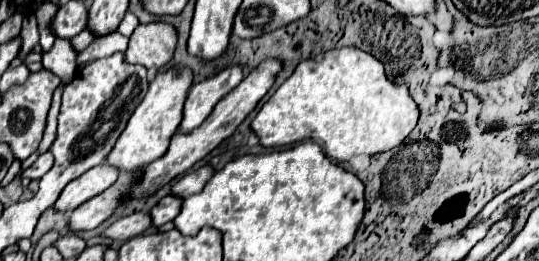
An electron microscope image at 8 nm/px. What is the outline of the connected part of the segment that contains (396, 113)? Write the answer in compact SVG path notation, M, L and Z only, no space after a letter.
M343 47L325 53L323 61L301 61L293 75L271 95L251 123L263 147L283 147L301 139L321 139L327 155L337 161L349 161L353 155L375 155L399 147L405 137L415 129L419 119L419 105L413 101L407 83L387 79L385 63L365 53L363 49Z

